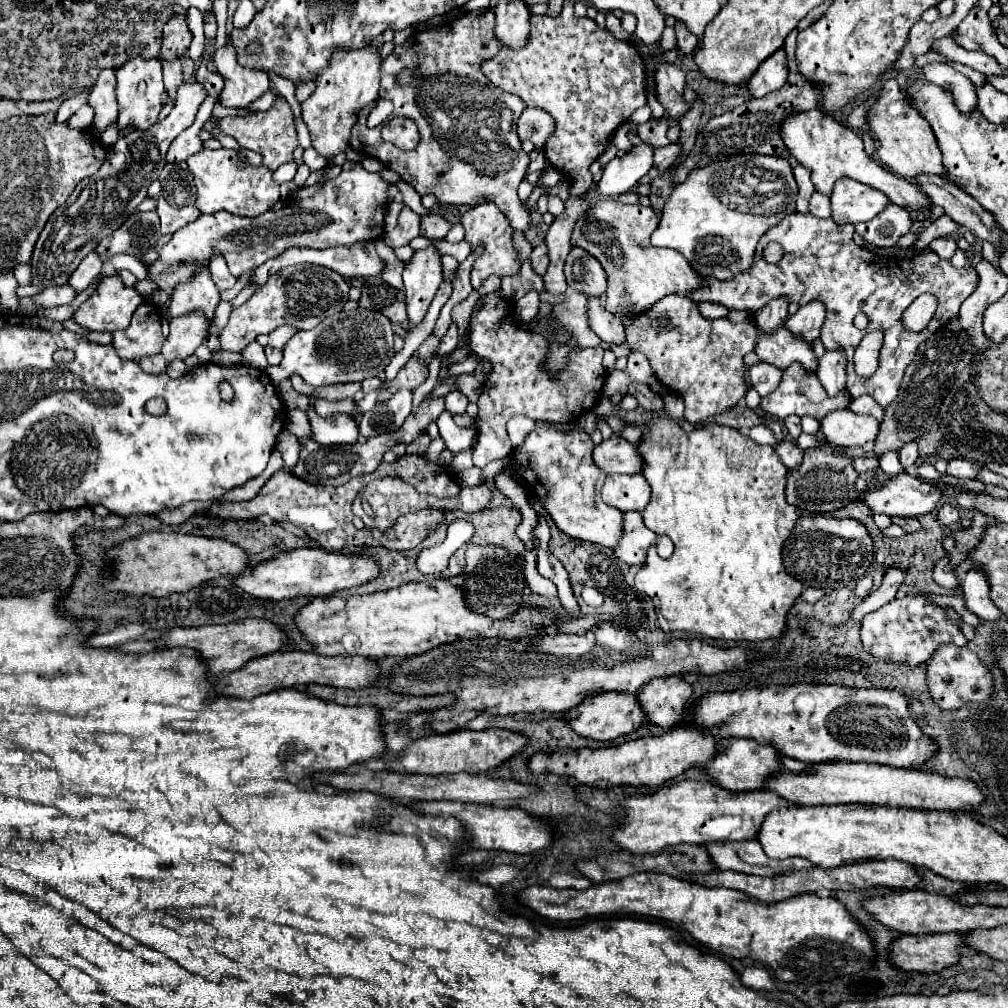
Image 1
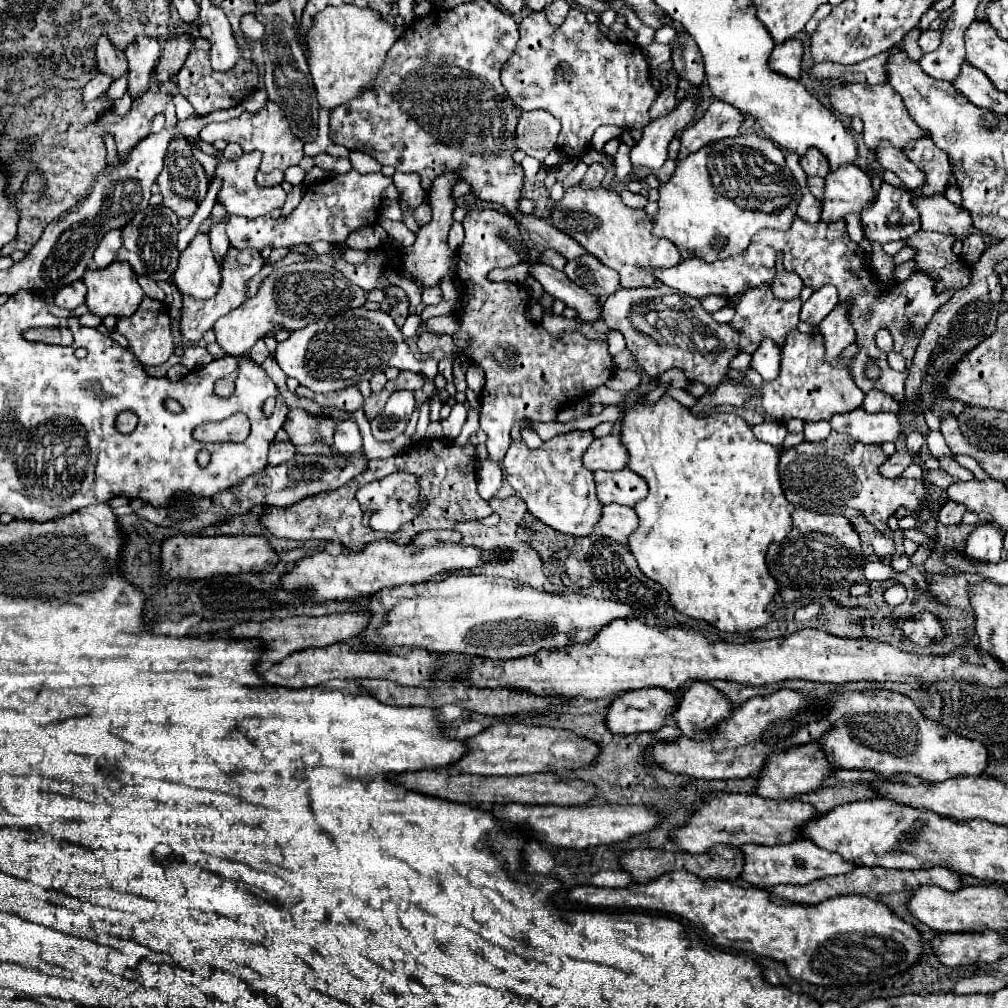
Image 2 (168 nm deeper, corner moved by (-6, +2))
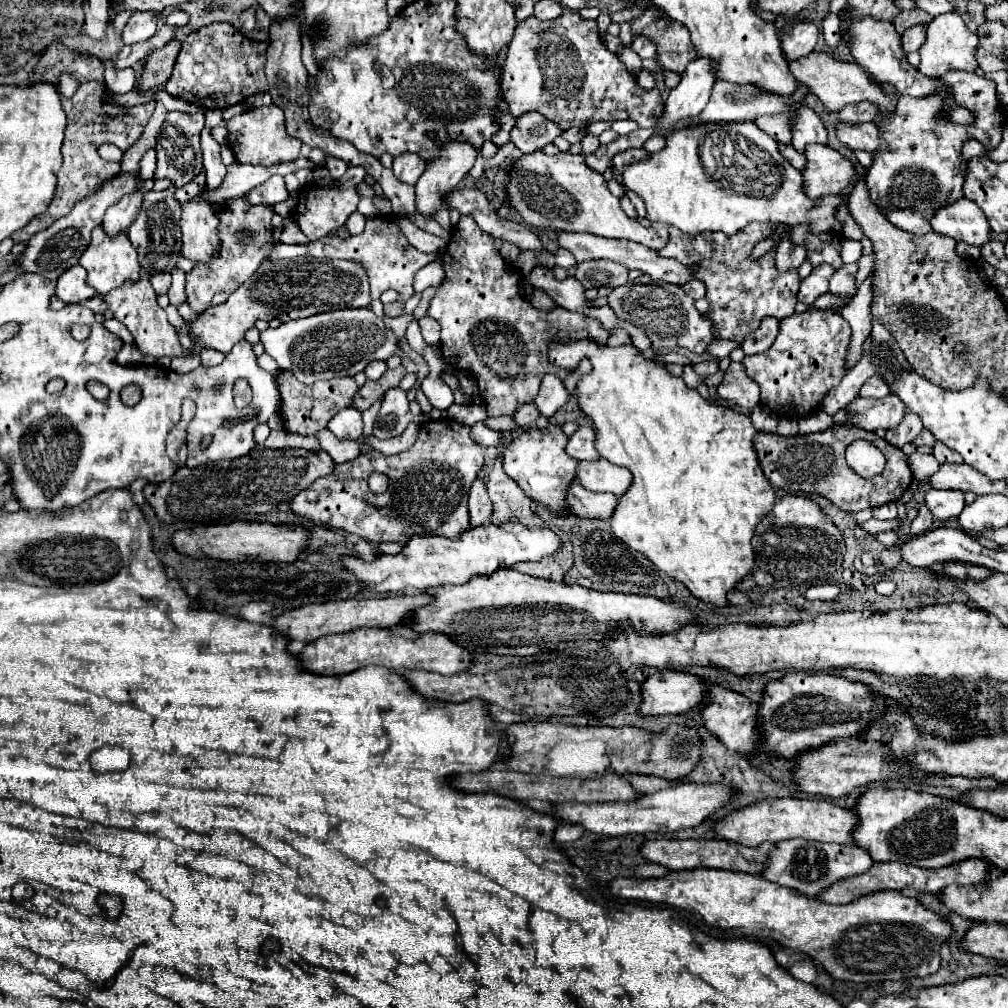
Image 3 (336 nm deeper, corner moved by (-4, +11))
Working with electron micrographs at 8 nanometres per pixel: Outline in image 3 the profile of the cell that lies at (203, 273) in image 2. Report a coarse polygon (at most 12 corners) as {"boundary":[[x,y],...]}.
{"boundary":[[183,204],[181,256],[199,264],[217,258],[219,220],[211,204]]}

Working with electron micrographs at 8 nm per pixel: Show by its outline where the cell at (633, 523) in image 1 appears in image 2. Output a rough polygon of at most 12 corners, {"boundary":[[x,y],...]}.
{"boundary":[[603,505],[593,533],[627,547],[637,515],[625,505]]}

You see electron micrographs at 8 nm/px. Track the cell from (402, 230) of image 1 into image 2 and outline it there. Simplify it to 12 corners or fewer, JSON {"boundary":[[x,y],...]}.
{"boundary":[[395,173],[393,183],[401,195],[403,223],[417,233],[411,209],[421,205],[425,191],[421,177]]}

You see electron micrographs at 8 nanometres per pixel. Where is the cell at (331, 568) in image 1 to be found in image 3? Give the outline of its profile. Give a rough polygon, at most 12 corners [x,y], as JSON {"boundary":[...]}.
{"boundary":[[485,524],[343,566],[377,592],[463,584],[561,546],[547,528]]}

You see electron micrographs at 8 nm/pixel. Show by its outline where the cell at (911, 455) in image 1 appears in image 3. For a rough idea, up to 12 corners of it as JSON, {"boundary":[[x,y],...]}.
{"boundary":[[907,412],[885,440],[895,448],[913,442],[923,430],[921,418]]}

